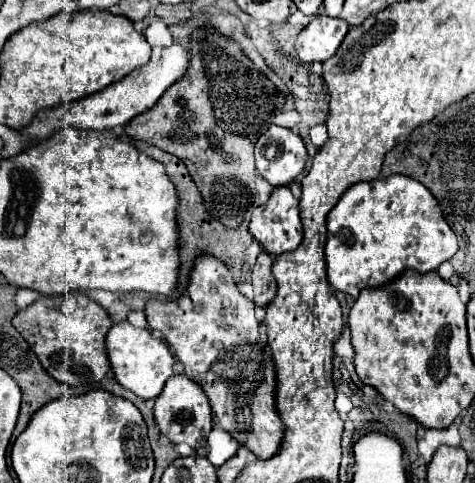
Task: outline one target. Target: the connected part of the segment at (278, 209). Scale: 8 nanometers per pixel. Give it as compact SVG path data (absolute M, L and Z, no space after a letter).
M289 187L273 189L269 201L253 211L249 231L271 255L293 251L301 243L299 199L293 197Z

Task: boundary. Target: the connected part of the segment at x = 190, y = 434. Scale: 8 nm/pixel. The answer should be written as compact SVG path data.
M173 375L165 387L163 393L155 399L155 423L159 425L161 433L171 441L171 443L187 443L193 449L199 449L207 443L207 435L213 429L211 425L211 407L207 401L207 395L203 389L191 381L185 375Z

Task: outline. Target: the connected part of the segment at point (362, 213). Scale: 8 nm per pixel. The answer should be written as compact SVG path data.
M391 175L387 179L375 179L365 183L355 183L349 187L339 203L327 215L327 279L333 289L359 297L363 289L385 287L397 279L403 271L415 269L419 273L435 271L443 261L449 261L457 253L457 237L447 225L437 199L419 181L405 175Z

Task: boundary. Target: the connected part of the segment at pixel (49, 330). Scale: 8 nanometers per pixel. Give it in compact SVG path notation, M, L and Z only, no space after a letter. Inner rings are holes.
M67 293L53 297L43 295L13 317L13 327L31 345L43 369L65 385L93 385L99 383L109 371L105 335L111 327L111 319L107 311L91 301L85 293Z

